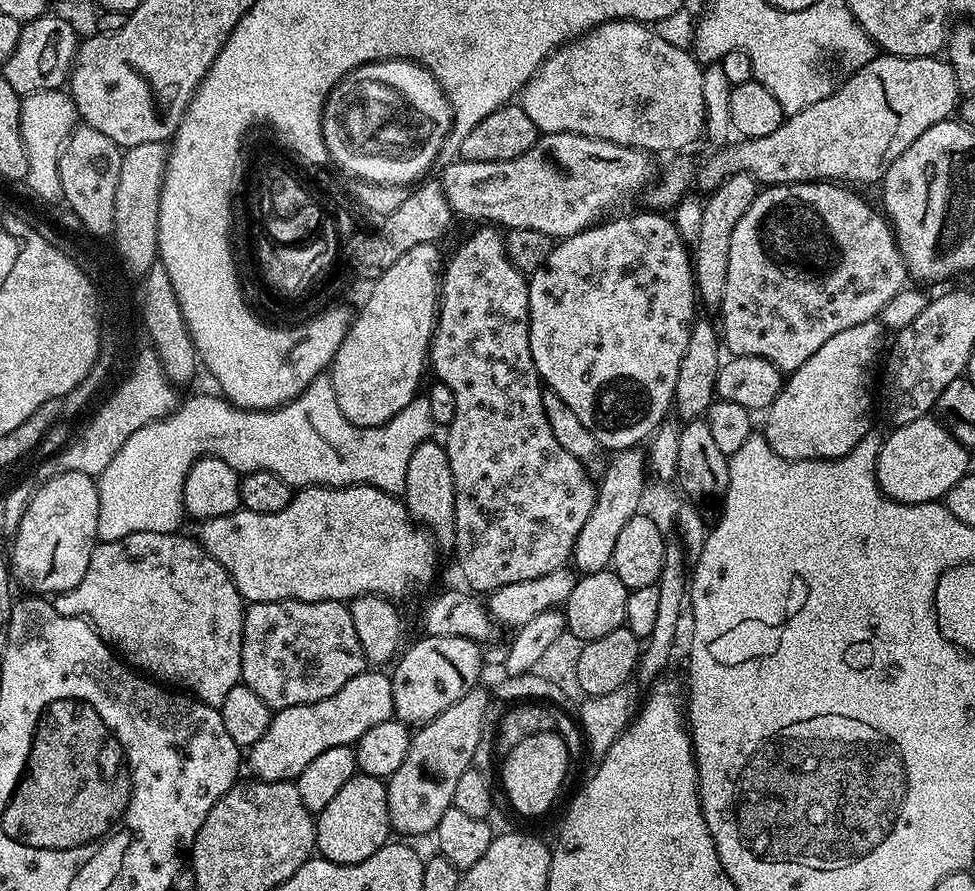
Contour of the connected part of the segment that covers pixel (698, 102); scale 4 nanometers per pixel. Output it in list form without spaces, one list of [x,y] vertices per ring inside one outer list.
[[[610,20],[607,24],[600,24],[585,32],[583,36],[577,36],[575,40],[569,40],[563,48],[557,48],[551,56],[545,60],[543,66],[537,70],[524,84],[518,93],[518,103],[526,114],[530,114],[530,122],[541,133],[549,132],[573,132],[579,136],[596,136],[599,140],[609,140],[615,144],[621,144],[627,148],[640,148],[649,154],[656,152],[676,152],[679,148],[688,148],[696,139],[703,137],[704,133],[704,104],[702,96],[702,80],[705,69],[699,60],[687,47],[679,48],[671,44],[664,36],[651,32],[647,23],[639,20]]]

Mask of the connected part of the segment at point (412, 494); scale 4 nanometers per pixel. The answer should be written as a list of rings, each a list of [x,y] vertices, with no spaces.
[[[435,439],[422,442],[414,455],[410,457],[410,466],[406,466],[406,486],[402,493],[404,505],[413,520],[436,541],[441,549],[456,547],[456,519],[454,518],[454,478],[450,474],[450,458],[447,447],[443,443],[436,444]]]

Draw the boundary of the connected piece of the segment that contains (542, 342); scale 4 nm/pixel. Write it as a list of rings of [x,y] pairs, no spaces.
[[[656,210],[643,211],[636,212],[633,216],[620,216],[617,220],[605,219],[590,228],[583,228],[578,234],[563,237],[553,247],[550,258],[546,258],[544,265],[531,273],[528,282],[528,333],[534,366],[541,381],[554,394],[558,394],[558,398],[562,398],[562,402],[566,402],[566,406],[570,406],[574,414],[578,414],[578,422],[582,422],[582,426],[586,426],[586,430],[594,434],[594,438],[604,450],[635,448],[641,443],[639,440],[647,441],[652,433],[665,423],[667,416],[664,415],[670,412],[674,404],[678,366],[682,362],[682,354],[686,354],[686,342],[690,342],[692,322],[698,316],[696,273],[692,271],[692,253],[689,245],[680,236],[672,218]]]

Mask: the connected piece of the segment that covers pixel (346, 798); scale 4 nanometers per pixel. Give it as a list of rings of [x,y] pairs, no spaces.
[[[357,774],[315,817],[316,852],[335,864],[357,864],[389,843],[388,786],[381,777]]]

